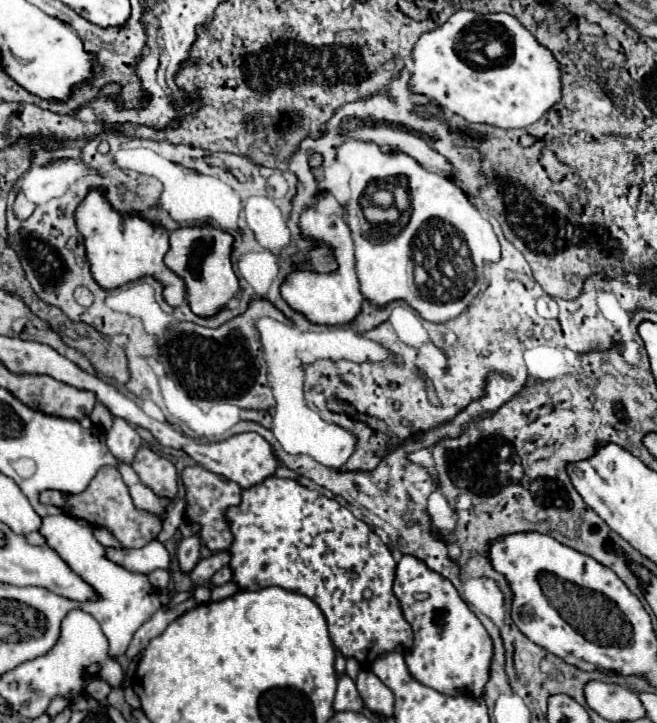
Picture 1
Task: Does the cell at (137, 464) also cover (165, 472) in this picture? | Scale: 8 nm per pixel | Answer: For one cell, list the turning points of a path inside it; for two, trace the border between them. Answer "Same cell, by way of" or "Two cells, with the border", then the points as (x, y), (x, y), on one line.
Same cell, by way of (152, 471)

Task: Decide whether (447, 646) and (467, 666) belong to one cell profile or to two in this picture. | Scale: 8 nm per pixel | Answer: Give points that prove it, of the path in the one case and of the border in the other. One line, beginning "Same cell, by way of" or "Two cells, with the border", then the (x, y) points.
Same cell, by way of (456, 661)

